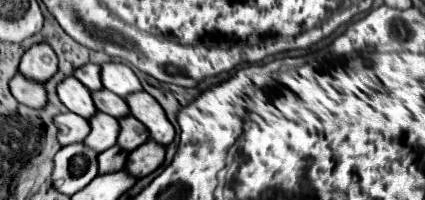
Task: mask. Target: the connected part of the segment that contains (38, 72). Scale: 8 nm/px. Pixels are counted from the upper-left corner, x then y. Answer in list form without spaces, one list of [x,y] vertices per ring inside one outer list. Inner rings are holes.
[[[36,43],[22,55],[18,69],[24,77],[46,83],[56,73],[58,59],[48,43]]]

